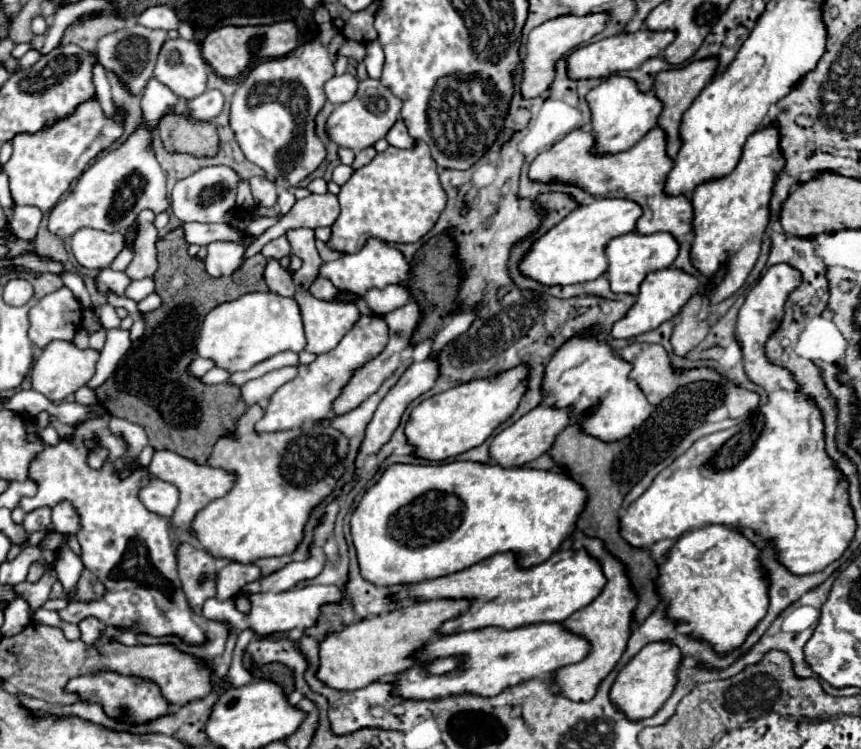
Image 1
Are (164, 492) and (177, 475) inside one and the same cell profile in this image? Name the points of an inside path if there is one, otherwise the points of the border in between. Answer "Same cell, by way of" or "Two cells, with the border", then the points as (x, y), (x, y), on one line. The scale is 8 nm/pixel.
Two cells, with the border (154, 477), (172, 483), (180, 492), (178, 506), (171, 517)

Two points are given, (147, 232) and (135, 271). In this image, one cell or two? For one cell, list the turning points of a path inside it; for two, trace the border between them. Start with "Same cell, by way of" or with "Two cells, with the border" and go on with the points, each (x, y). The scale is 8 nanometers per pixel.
Same cell, by way of (145, 254)

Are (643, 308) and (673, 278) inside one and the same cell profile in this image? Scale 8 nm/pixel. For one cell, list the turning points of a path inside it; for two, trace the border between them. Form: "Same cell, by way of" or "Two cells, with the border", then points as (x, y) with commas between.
Same cell, by way of (655, 294)

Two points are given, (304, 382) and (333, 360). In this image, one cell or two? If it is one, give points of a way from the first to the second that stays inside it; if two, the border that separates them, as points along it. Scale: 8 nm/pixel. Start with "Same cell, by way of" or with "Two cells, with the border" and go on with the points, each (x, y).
Same cell, by way of (318, 371)

